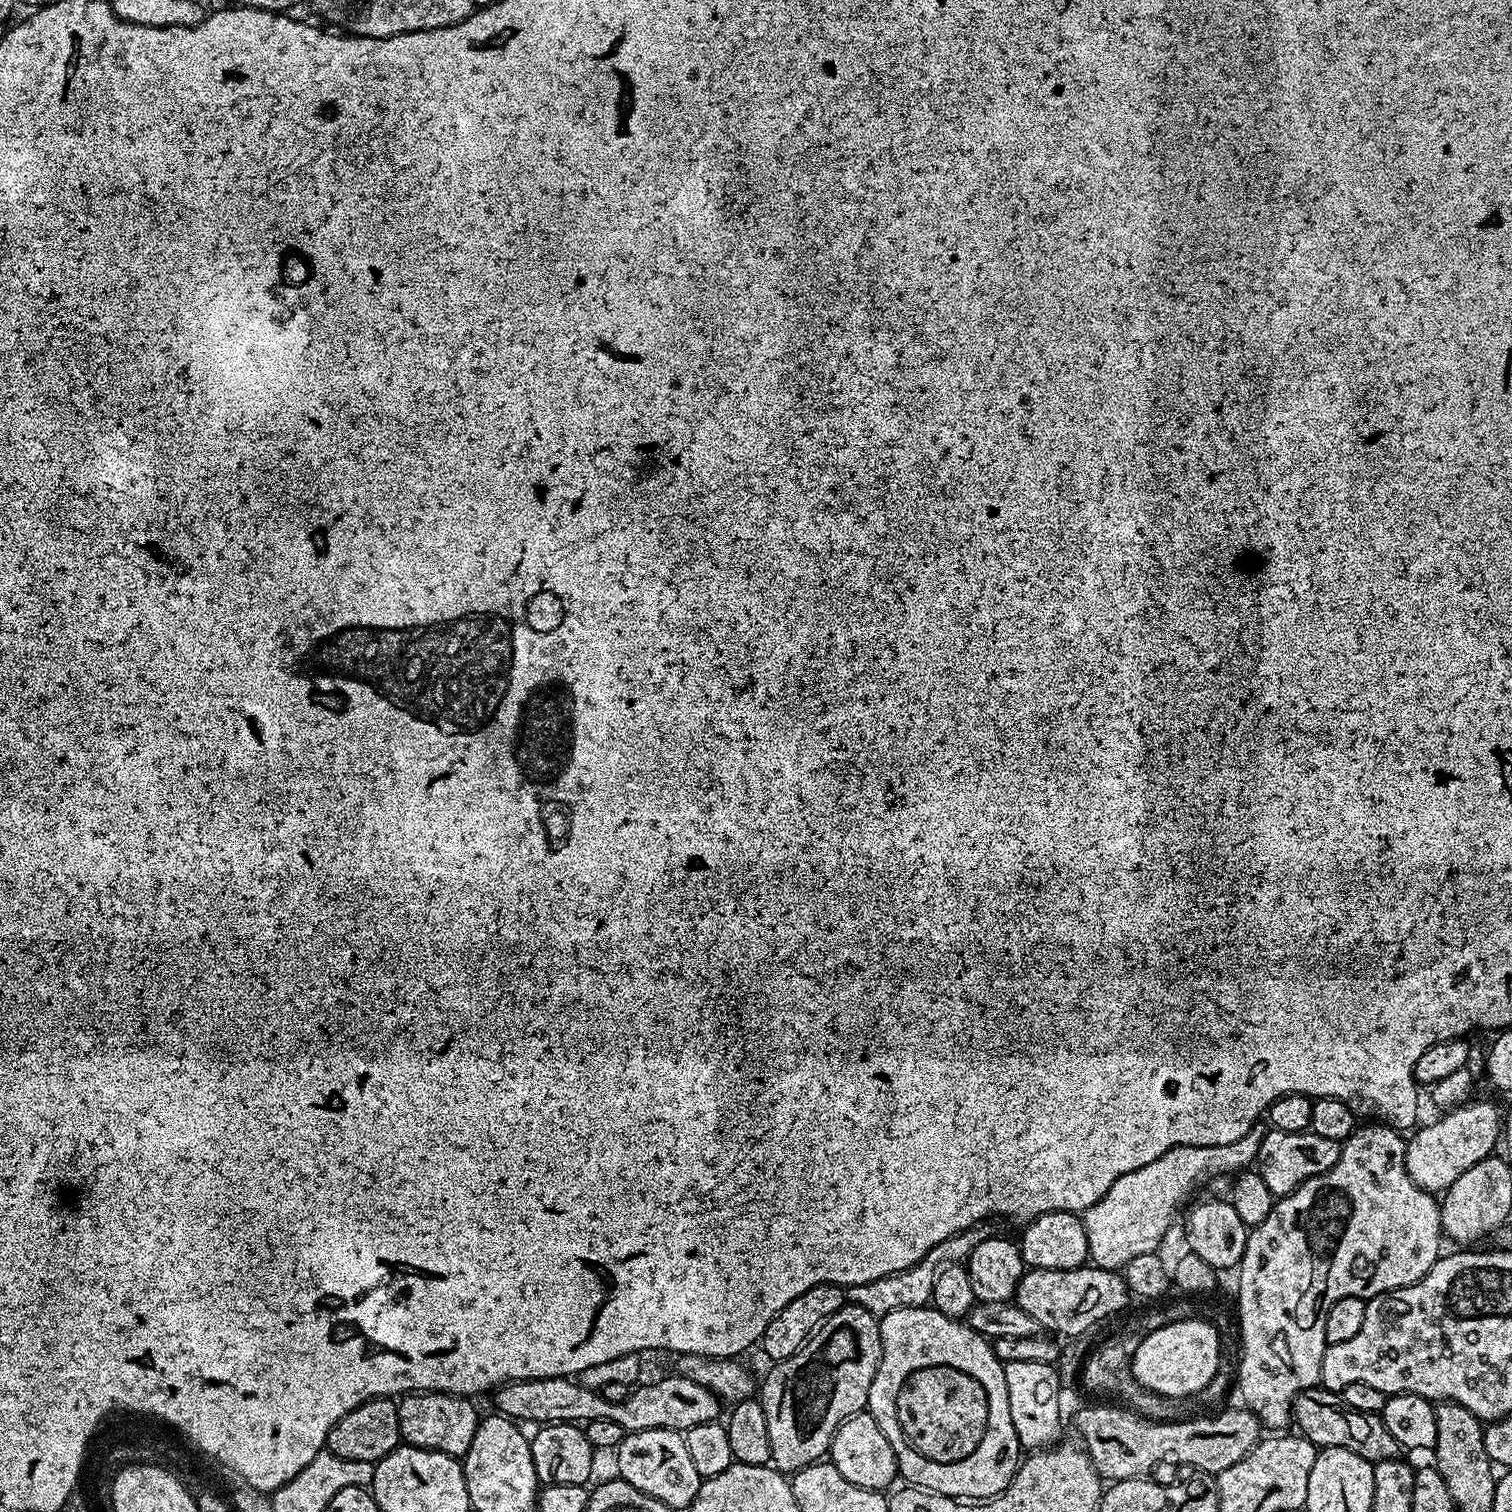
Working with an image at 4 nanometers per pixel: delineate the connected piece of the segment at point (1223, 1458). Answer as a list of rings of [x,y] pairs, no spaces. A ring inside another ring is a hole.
[[[1096,1402],[1089,1408],[1080,1408],[1076,1412],[1076,1432],[1081,1436],[1082,1447],[1088,1453],[1094,1470],[1101,1481],[1134,1480],[1147,1477],[1159,1464],[1189,1464],[1192,1468],[1204,1472],[1200,1474],[1218,1474],[1234,1462],[1238,1462],[1262,1439],[1262,1425],[1258,1417],[1243,1406],[1232,1408],[1229,1412],[1217,1411],[1215,1414],[1201,1414],[1192,1420],[1178,1422],[1154,1422],[1142,1418],[1128,1408],[1112,1402]]]

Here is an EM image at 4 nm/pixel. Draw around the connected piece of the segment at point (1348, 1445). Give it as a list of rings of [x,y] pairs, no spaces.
[[[1317,1386],[1299,1392],[1292,1406],[1292,1414],[1295,1427],[1300,1427],[1297,1428],[1299,1435],[1305,1436],[1317,1449],[1345,1448],[1373,1462],[1394,1460],[1401,1455],[1400,1443],[1394,1434],[1390,1434],[1390,1430],[1386,1430],[1383,1415],[1354,1410],[1348,1404],[1338,1403],[1337,1393],[1329,1388]]]

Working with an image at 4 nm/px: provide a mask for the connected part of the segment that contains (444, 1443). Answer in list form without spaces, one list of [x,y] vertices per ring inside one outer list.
[[[414,1392],[405,1395],[396,1406],[401,1441],[414,1448],[434,1450],[457,1458],[464,1457],[470,1450],[470,1442],[474,1442],[474,1434],[482,1419],[481,1413],[476,1413],[476,1408],[472,1404],[475,1403],[469,1397],[451,1396],[448,1392]]]

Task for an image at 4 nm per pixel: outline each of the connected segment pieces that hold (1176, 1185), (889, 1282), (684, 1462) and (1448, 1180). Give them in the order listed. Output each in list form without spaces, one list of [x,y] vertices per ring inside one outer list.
[[[1257,1126],[1238,1138],[1238,1142],[1230,1142],[1226,1146],[1171,1148],[1162,1154],[1162,1158],[1154,1158],[1154,1162],[1138,1170],[1130,1170],[1130,1174],[1122,1174],[1122,1178],[1106,1190],[1104,1197],[1082,1214],[1091,1263],[1097,1268],[1120,1270],[1130,1258],[1156,1252],[1176,1216],[1176,1207],[1187,1198],[1188,1191],[1199,1180],[1212,1174],[1226,1171],[1236,1174],[1255,1165],[1264,1133],[1265,1129]]]
[[[962,1231],[932,1247],[923,1259],[906,1271],[896,1272],[869,1283],[849,1285],[845,1289],[845,1301],[862,1306],[878,1318],[892,1313],[894,1309],[925,1307],[931,1301],[934,1282],[941,1269],[951,1264],[963,1263],[972,1252],[968,1248],[968,1234]]]
[[[651,1428],[641,1432],[630,1432],[624,1437],[619,1448],[615,1449],[616,1468],[619,1479],[625,1480],[630,1486],[642,1490],[642,1494],[650,1494],[650,1498],[658,1498],[666,1506],[673,1510],[687,1510],[694,1502],[702,1483],[702,1477],[698,1470],[694,1470],[694,1462],[686,1451],[686,1442],[683,1435],[669,1428]]]
[[[1486,1100],[1472,1101],[1445,1111],[1448,1113],[1442,1118],[1422,1128],[1417,1127],[1411,1133],[1413,1136],[1407,1137],[1406,1170],[1420,1188],[1433,1194],[1443,1194],[1451,1184],[1458,1182],[1458,1178],[1462,1178],[1462,1174],[1466,1174],[1466,1170],[1470,1170],[1470,1166],[1482,1162],[1497,1151],[1502,1140],[1501,1112]]]

